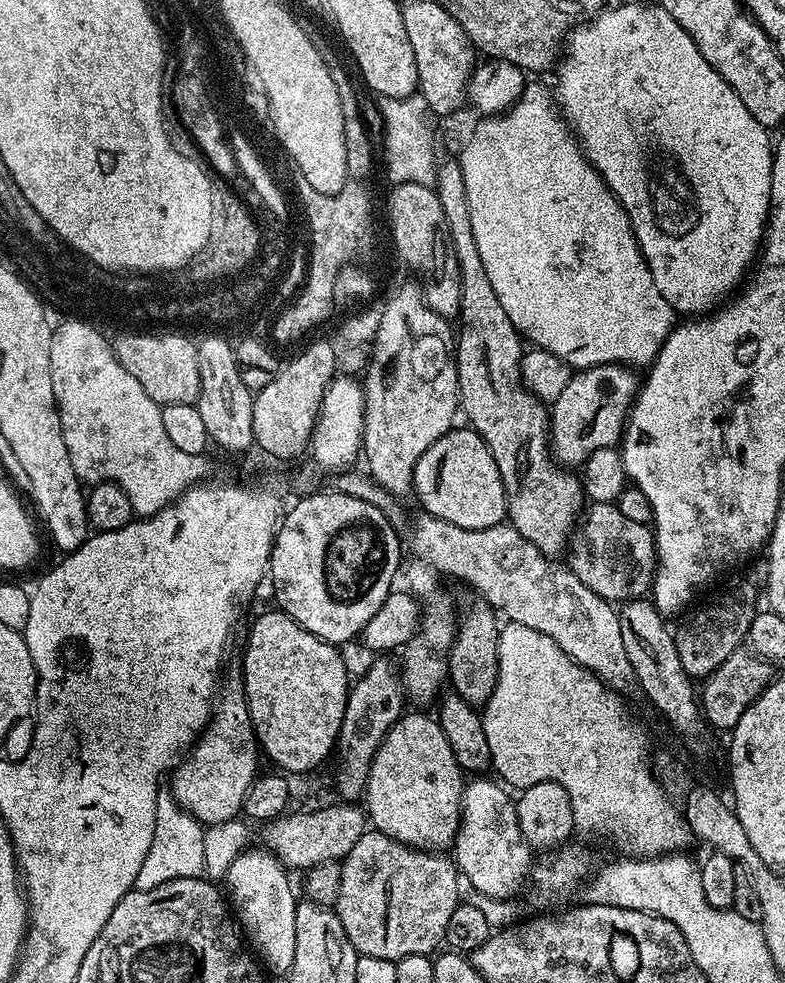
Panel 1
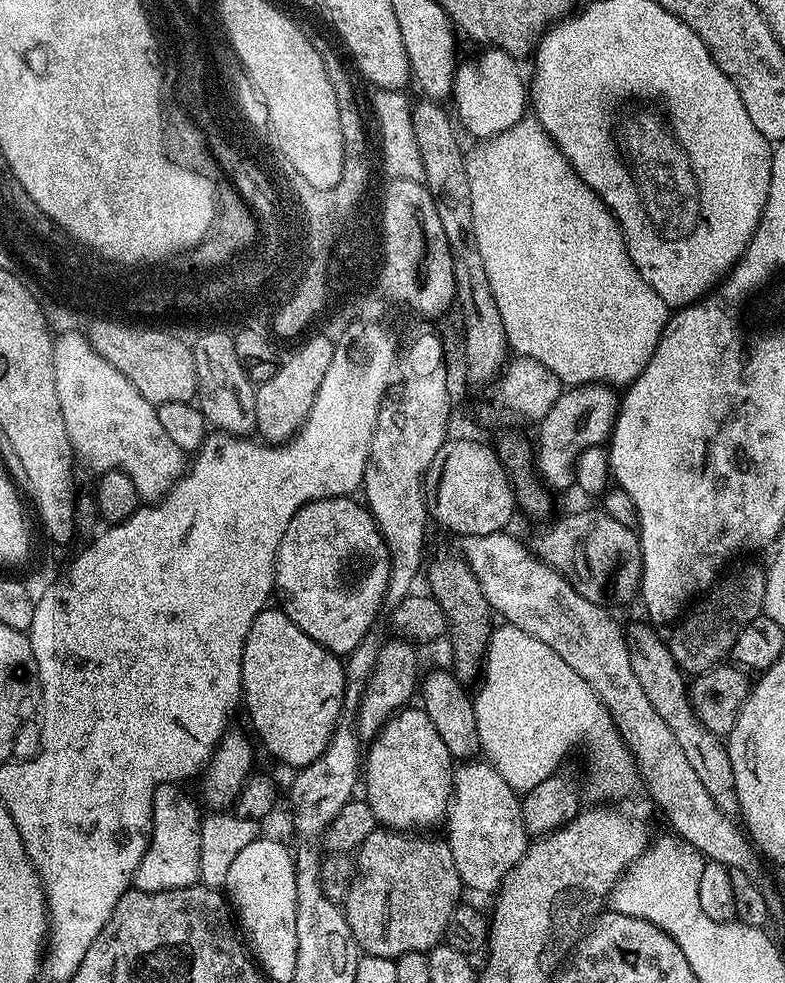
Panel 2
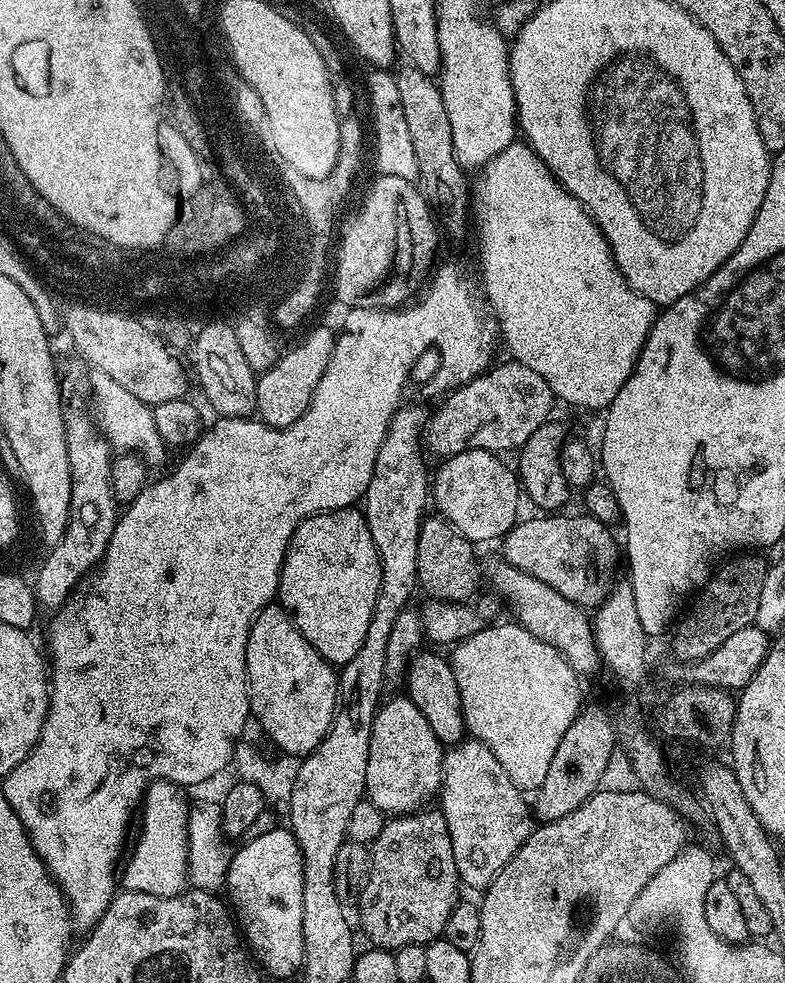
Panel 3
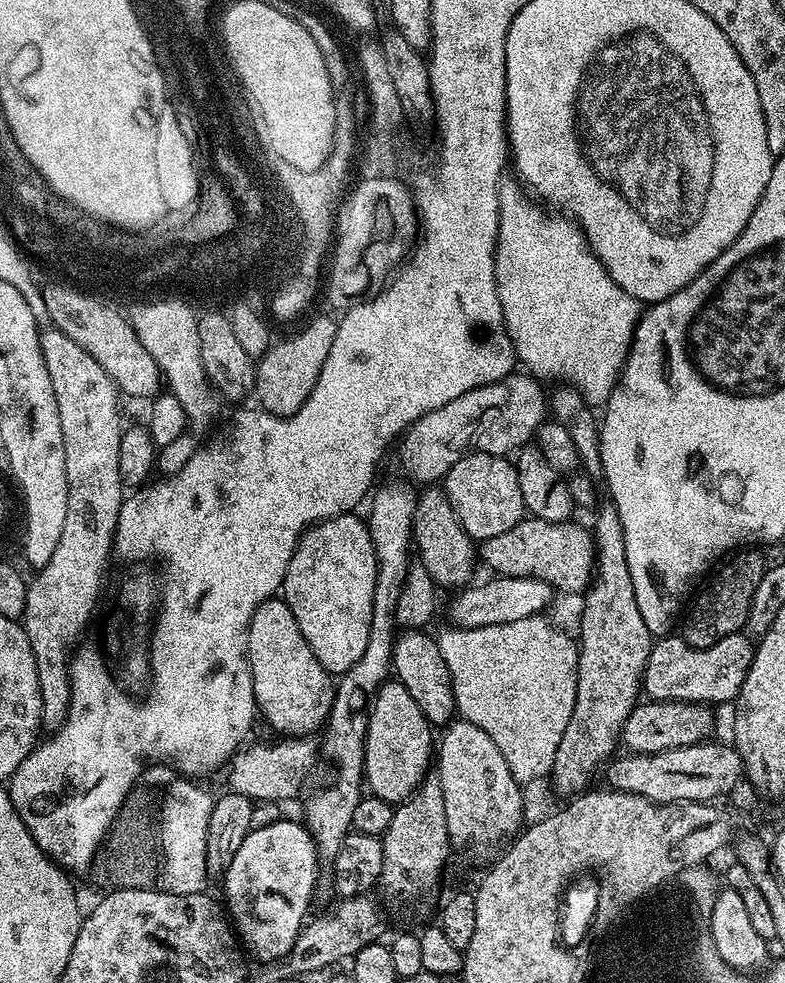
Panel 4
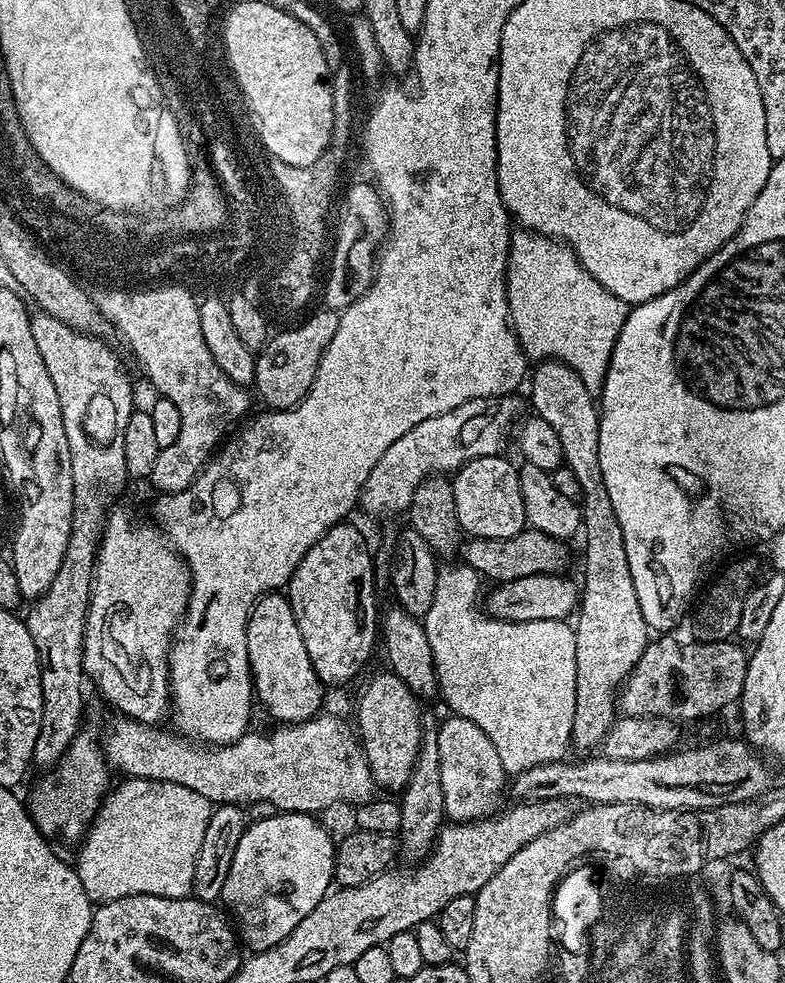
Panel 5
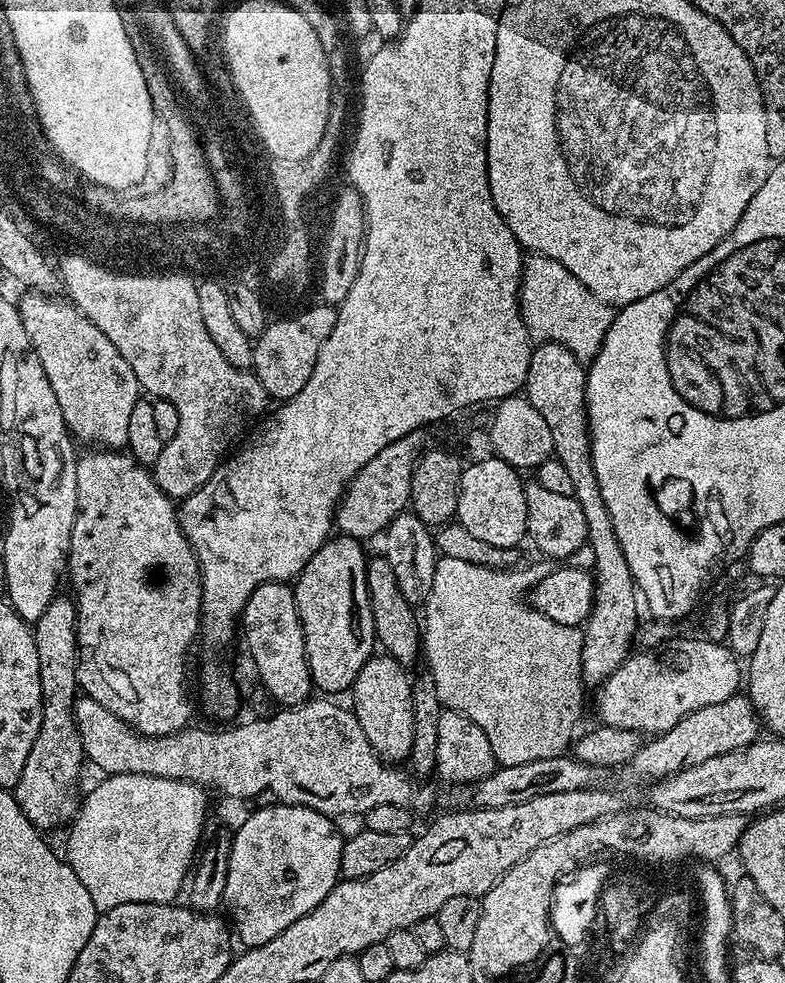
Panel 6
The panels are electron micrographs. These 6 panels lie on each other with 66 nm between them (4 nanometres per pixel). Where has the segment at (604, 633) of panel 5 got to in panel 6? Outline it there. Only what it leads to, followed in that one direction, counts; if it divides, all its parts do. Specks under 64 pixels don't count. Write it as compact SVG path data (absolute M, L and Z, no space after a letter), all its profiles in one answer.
M540 342L533 347L530 354L530 368L526 370L526 382L522 389L523 395L542 414L546 426L550 426L550 435L554 438L554 456L566 466L574 484L573 496L576 497L578 506L582 506L582 515L588 523L587 551L592 551L592 565L590 571L592 580L596 583L596 593L592 603L592 613L582 625L584 641L582 642L582 674L585 685L603 685L605 678L614 674L618 666L628 659L633 651L634 641L637 639L638 619L636 620L636 600L638 604L638 589L636 580L632 577L630 566L626 562L626 554L622 554L622 546L618 542L618 536L614 534L614 526L610 518L610 512L606 510L606 504L602 502L602 494L598 490L598 480L594 474L592 465L592 439L588 437L588 405L584 402L584 378L586 375L585 365L566 346Z

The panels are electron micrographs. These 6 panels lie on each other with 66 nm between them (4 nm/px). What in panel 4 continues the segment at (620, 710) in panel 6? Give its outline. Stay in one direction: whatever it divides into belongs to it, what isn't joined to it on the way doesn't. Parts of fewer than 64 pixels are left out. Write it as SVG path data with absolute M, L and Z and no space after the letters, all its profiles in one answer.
M743 631L705 648L689 648L679 635L669 634L657 639L650 650L642 677L643 695L648 700L677 700L683 704L709 706L735 701L742 682L746 682L755 653L753 641Z

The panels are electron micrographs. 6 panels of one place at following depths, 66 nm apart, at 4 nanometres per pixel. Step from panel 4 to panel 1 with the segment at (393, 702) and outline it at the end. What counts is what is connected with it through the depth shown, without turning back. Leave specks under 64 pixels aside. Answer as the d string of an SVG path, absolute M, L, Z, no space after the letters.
M410 712L401 715L374 754L366 793L367 819L375 831L412 848L448 850L455 845L456 831L460 828L460 803L464 797L466 776L454 758L454 750L450 750L450 742L446 742L439 719L432 717L431 720L420 712Z

